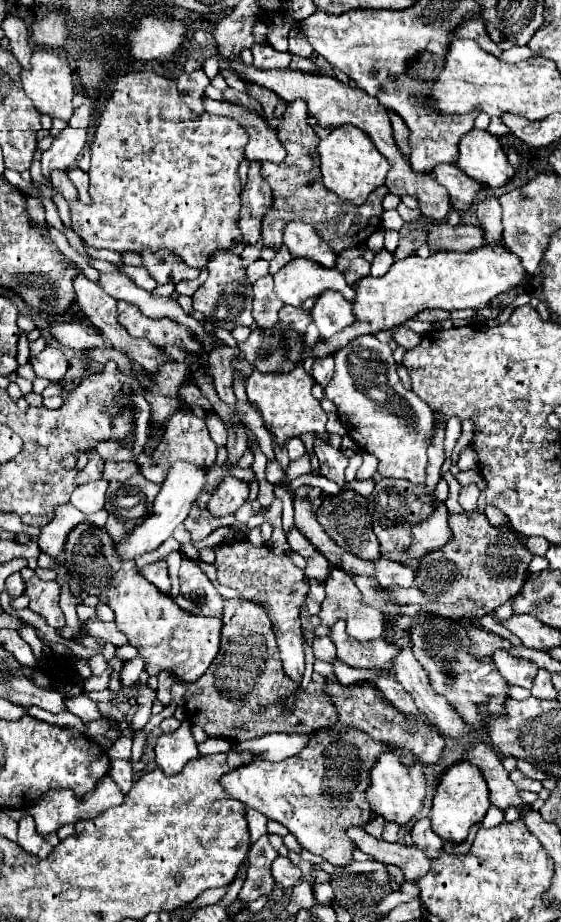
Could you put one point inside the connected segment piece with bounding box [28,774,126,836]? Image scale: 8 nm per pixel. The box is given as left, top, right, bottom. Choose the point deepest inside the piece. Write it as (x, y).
(60, 807)

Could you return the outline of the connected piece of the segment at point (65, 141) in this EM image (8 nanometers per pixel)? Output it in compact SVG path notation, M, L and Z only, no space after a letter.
M64 128L52 142L52 146L42 154L42 174L50 178L52 170L68 170L82 152L88 138L88 130Z

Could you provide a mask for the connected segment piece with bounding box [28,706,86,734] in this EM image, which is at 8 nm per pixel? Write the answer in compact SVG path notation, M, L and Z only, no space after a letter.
M30 706L28 714L32 714L38 720L44 720L44 722L50 722L50 724L58 724L62 728L72 728L72 730L78 730L78 732L86 734L86 724L78 716L74 716L70 712L66 712L66 714L48 714L48 712L40 710L40 708Z

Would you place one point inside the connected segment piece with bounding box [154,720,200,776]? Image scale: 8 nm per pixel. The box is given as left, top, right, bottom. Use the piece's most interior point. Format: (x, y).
(173, 751)

